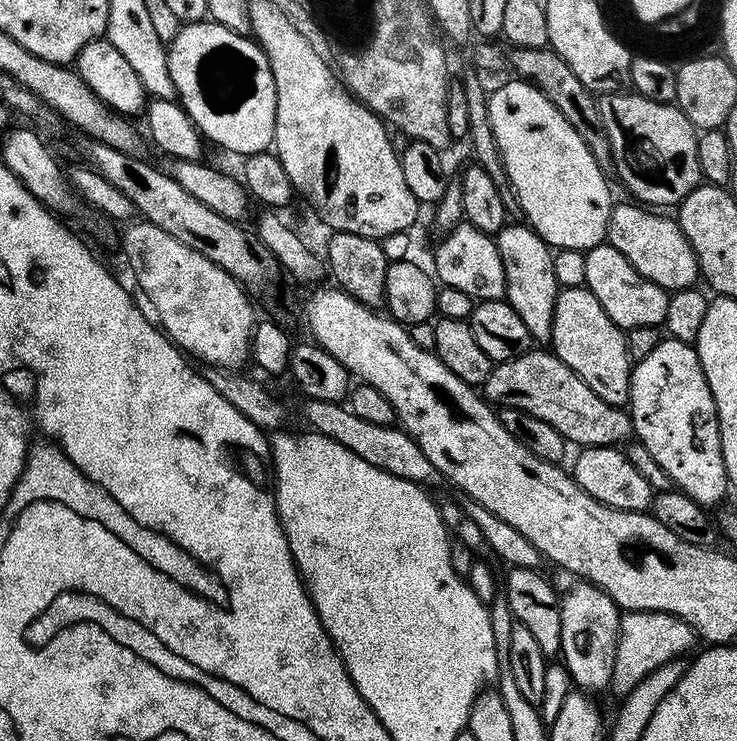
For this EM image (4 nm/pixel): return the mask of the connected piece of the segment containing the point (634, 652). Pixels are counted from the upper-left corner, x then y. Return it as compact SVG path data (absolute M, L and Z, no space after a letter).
M656 611L623 613L620 617L611 691L618 693L618 696L627 695L642 678L648 677L654 670L685 657L685 653L693 648L697 640L693 629L674 615Z

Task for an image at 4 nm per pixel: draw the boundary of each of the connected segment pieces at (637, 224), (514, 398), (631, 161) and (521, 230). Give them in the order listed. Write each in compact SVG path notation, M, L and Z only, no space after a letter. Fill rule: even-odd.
M636 202L629 203L617 203L613 207L608 219L607 243L612 244L642 278L650 278L650 282L668 289L669 293L693 287L701 279L700 267L679 223L673 217L671 220L668 216L659 216L659 211L649 210Z
M529 350L518 357L499 361L490 378L486 378L482 395L493 406L513 408L542 418L542 422L554 426L569 445L576 444L580 448L620 446L623 440L631 441L634 436L631 415L619 404L602 402L602 398L598 398L598 394L551 350Z
M645 96L640 100L608 100L608 116L612 116L612 124L616 124L620 136L624 136L626 154L615 161L617 173L634 170L635 175L644 178L696 176L698 129L675 103L659 104Z
M505 223L494 239L505 272L504 295L522 318L533 341L551 341L558 285L554 278L553 249L527 223Z

